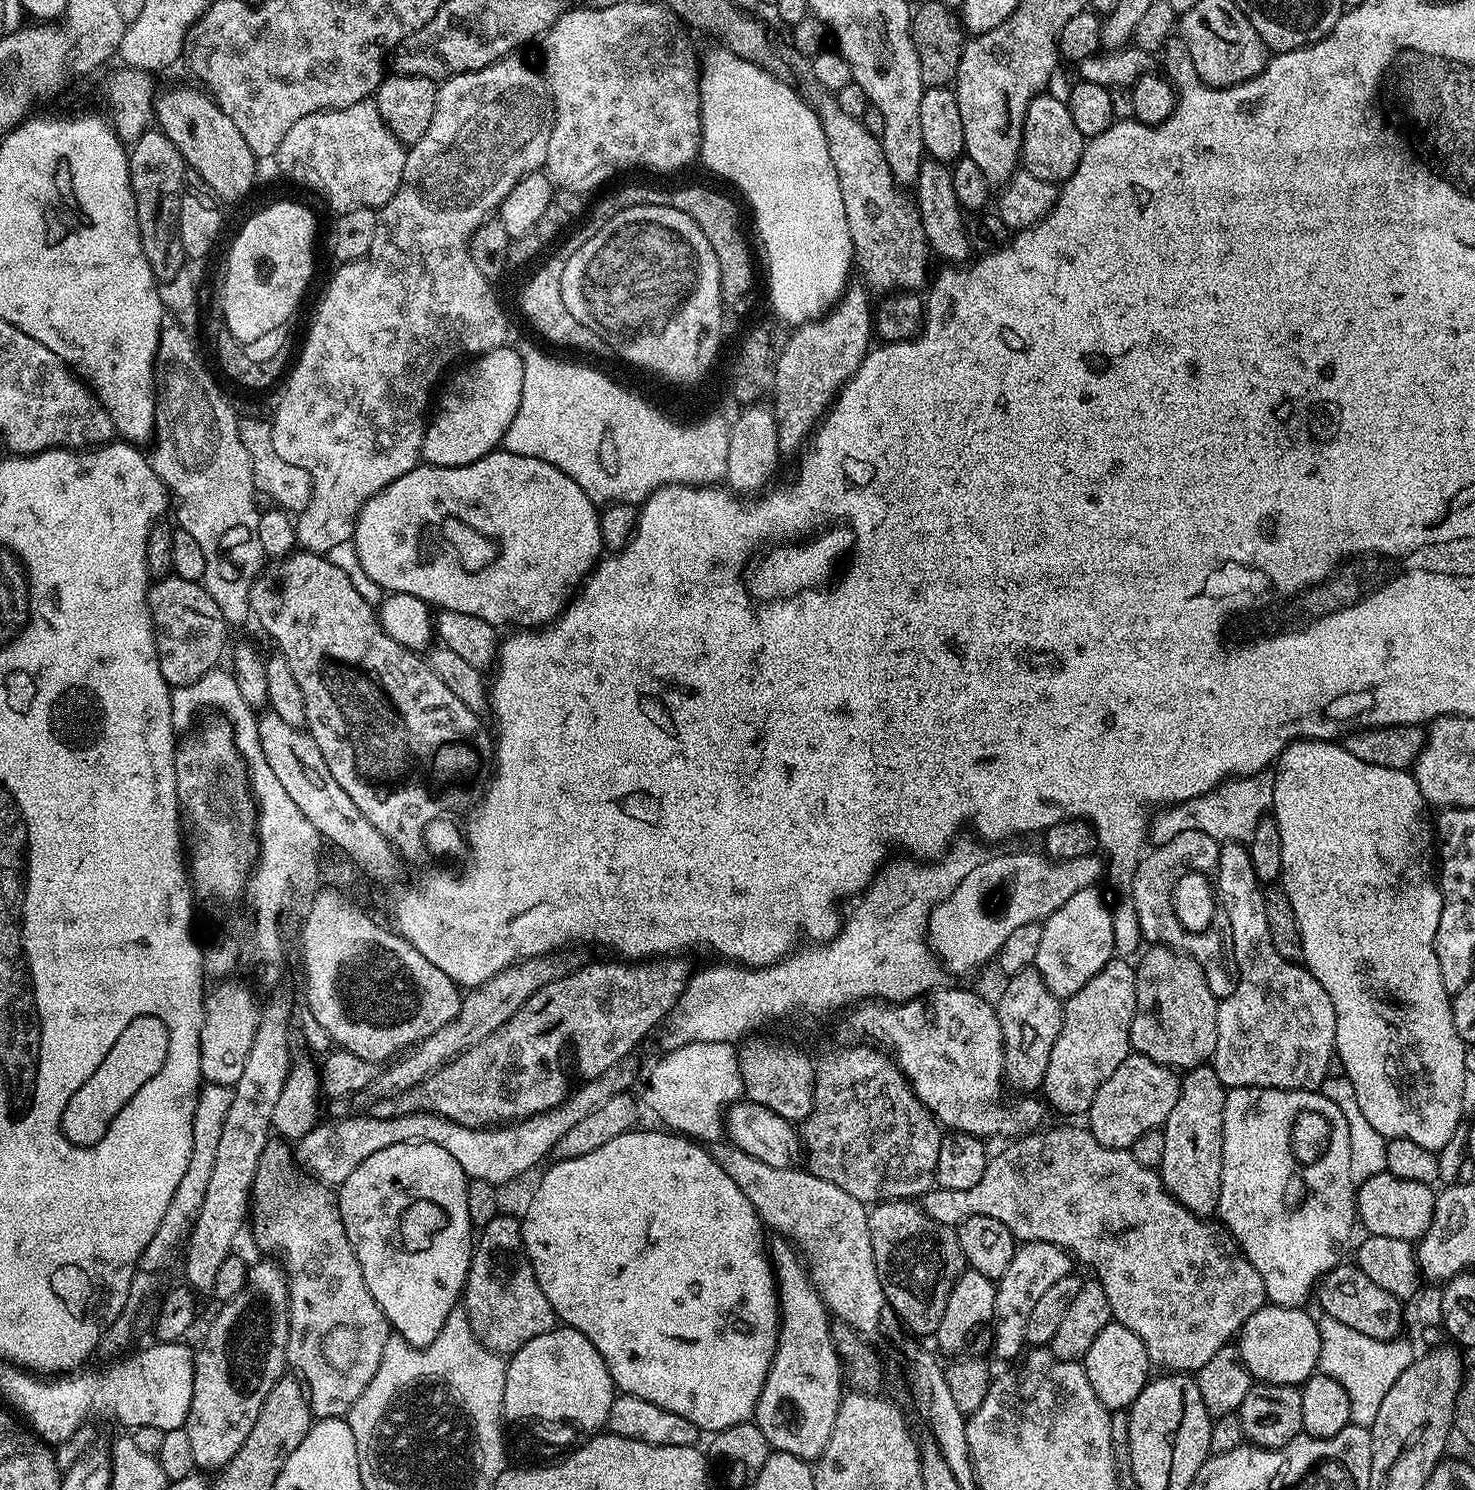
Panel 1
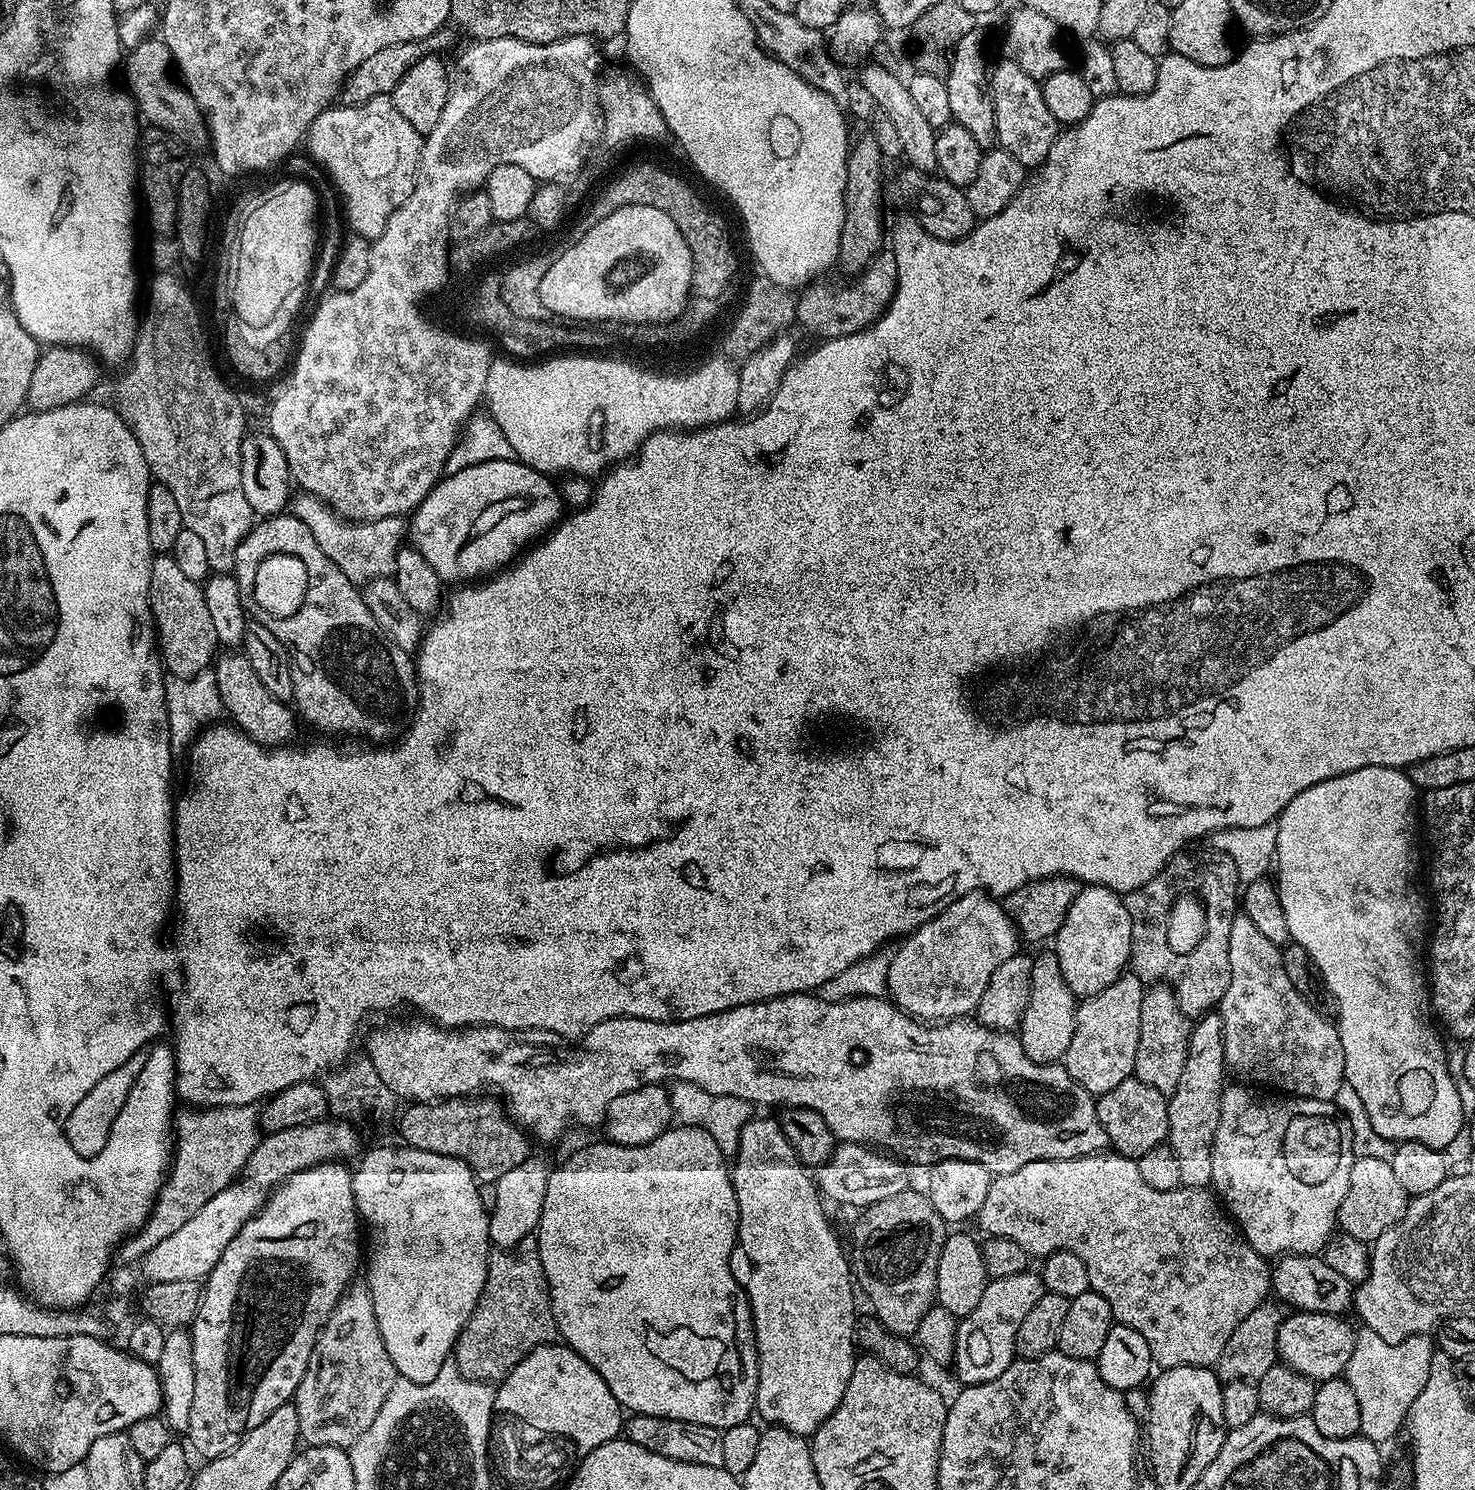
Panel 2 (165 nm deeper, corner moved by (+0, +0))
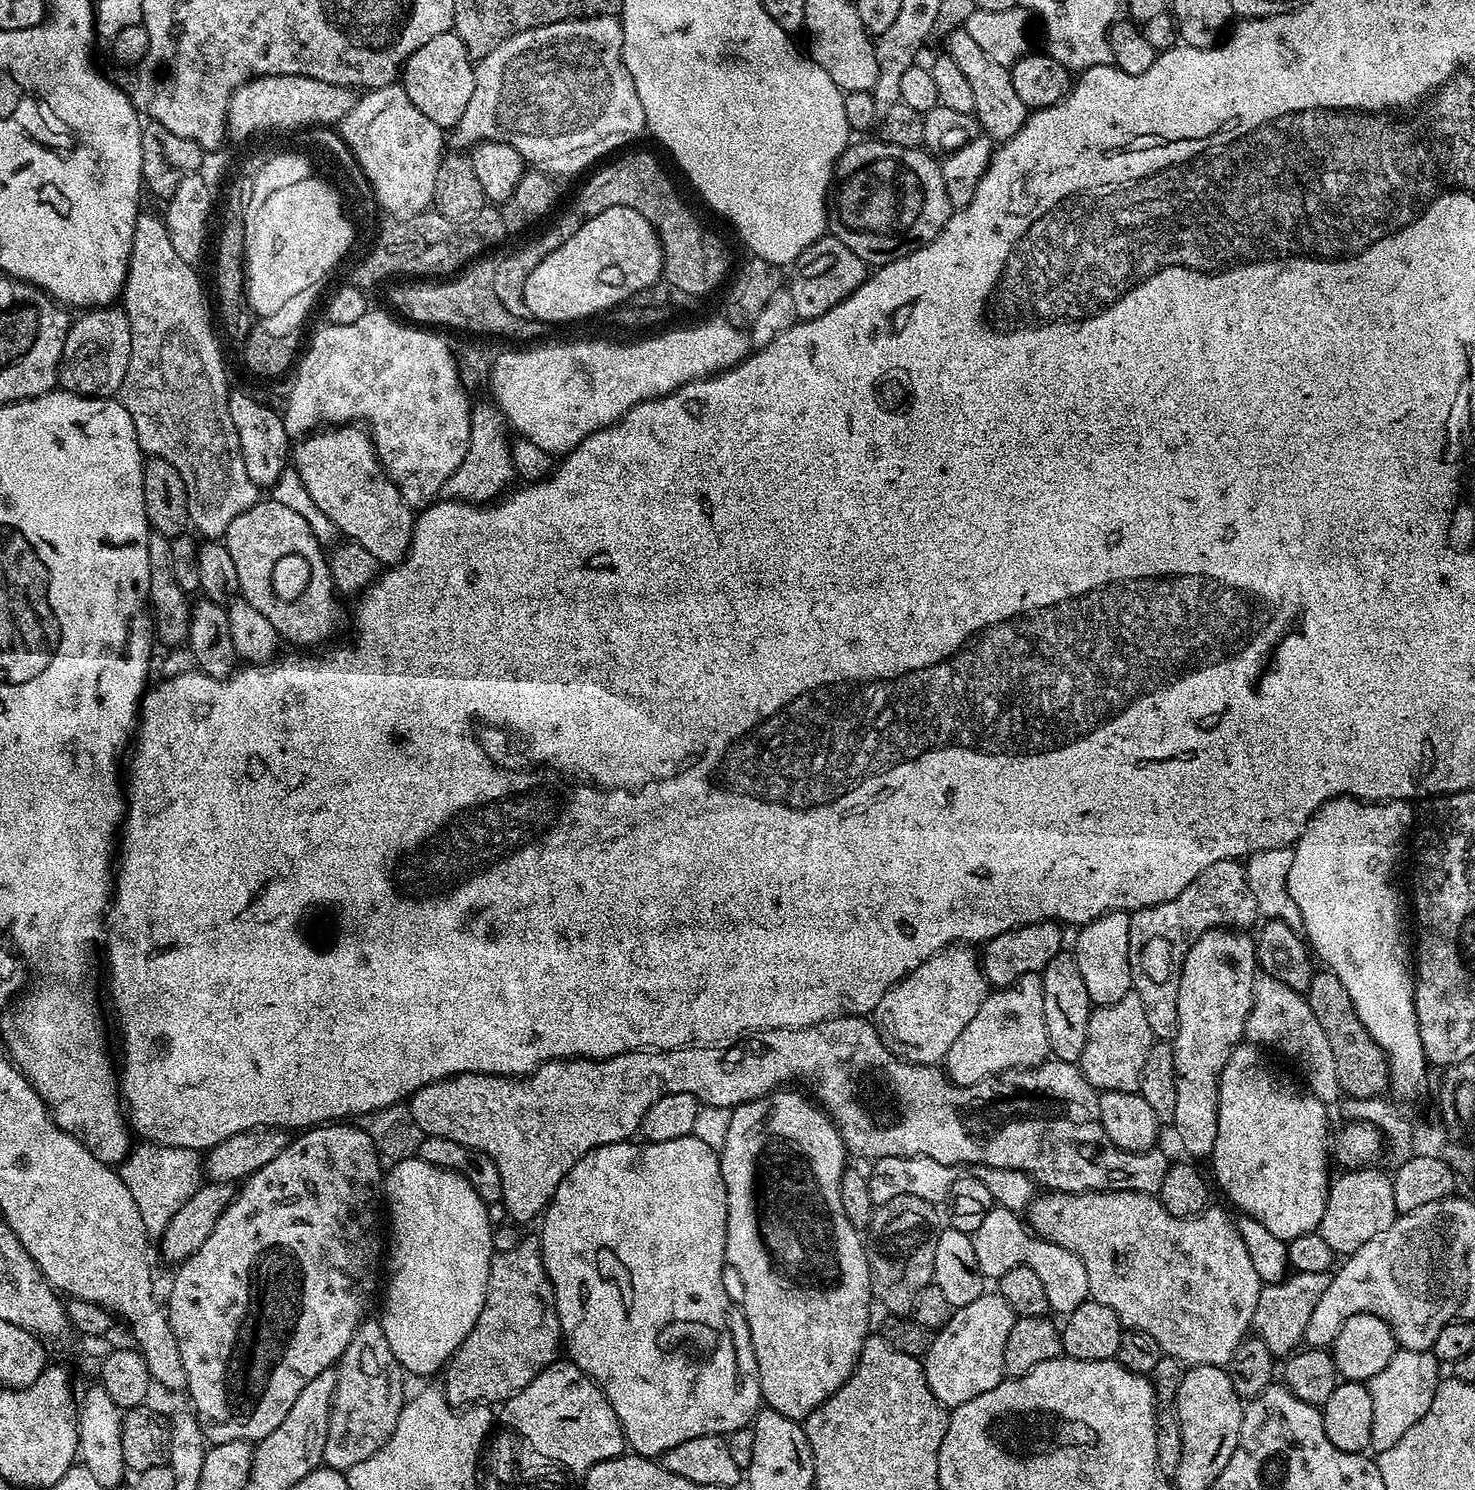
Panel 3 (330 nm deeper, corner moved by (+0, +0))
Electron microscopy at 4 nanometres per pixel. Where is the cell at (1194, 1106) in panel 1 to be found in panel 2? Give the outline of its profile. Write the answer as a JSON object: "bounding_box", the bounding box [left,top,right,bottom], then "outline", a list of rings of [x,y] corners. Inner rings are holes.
{"bounding_box":[1167,1011,1226,1188],"outline":[[[1219,1011],[1204,1013],[1191,1025],[1188,1034],[1188,1057],[1186,1066],[1182,1066],[1182,1078],[1178,1078],[1178,1086],[1167,1097],[1168,1102],[1168,1139],[1167,1144],[1174,1150],[1178,1158],[1178,1167],[1182,1178],[1181,1185],[1186,1188],[1208,1188],[1212,1183],[1214,1162],[1212,1161],[1212,1147],[1214,1134],[1218,1130],[1220,1117],[1220,1103],[1226,1087],[1226,1065],[1224,1062],[1224,1027]]]}

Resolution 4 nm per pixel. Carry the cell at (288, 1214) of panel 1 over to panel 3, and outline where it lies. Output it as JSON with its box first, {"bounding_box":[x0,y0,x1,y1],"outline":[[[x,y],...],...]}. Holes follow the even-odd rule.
{"bounding_box":[323,1318,406,1470],"outline":[[[376,1318],[365,1319],[363,1324],[356,1327],[354,1338],[350,1338],[350,1346],[346,1346],[346,1350],[340,1356],[336,1373],[338,1386],[332,1399],[323,1463],[329,1468],[347,1470],[358,1466],[358,1462],[366,1462],[366,1458],[370,1458],[370,1454],[377,1452],[390,1438],[390,1434],[394,1434],[394,1426],[406,1403],[406,1395],[404,1396],[406,1373],[400,1367],[398,1358],[394,1358],[394,1350],[390,1350],[390,1342],[386,1342],[386,1334],[379,1319]]]}

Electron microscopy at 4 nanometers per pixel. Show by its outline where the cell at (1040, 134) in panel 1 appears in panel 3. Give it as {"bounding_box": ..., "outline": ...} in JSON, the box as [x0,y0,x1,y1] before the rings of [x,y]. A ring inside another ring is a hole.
{"bounding_box":[946,27,1030,142],"outline":[[[963,27],[947,33],[946,40],[948,40],[946,55],[954,58],[958,70],[962,70],[970,86],[970,94],[974,98],[972,112],[980,124],[983,135],[992,137],[993,141],[1003,142],[1014,134],[1018,134],[1018,130],[1022,130],[1022,126],[1028,121],[1030,109],[1024,105],[1022,98],[1018,98],[1018,93],[1014,91],[1010,69],[1006,66],[998,66],[998,62],[986,58],[986,54],[982,54],[974,38],[970,38],[970,34],[966,34]]]}

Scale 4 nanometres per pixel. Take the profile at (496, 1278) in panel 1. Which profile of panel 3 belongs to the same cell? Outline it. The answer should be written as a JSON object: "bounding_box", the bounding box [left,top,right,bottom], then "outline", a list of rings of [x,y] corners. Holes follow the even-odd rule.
{"bounding_box":[443,1239,561,1406],"outline":[[[521,1239],[514,1246],[514,1250],[508,1250],[506,1253],[497,1252],[492,1257],[488,1292],[486,1302],[482,1306],[482,1314],[478,1314],[478,1322],[474,1322],[474,1330],[466,1334],[462,1346],[458,1346],[458,1350],[449,1358],[443,1369],[444,1397],[453,1406],[499,1405],[514,1394],[518,1394],[518,1390],[530,1386],[530,1382],[534,1382],[534,1378],[538,1378],[538,1374],[546,1370],[546,1366],[556,1363],[561,1352],[560,1319],[556,1313],[552,1283],[544,1265],[544,1258],[540,1255],[539,1239]]]}

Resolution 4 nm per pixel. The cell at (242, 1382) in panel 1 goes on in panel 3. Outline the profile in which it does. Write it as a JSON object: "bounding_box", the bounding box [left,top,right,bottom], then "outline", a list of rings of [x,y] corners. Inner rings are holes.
{"bounding_box":[166,1122,386,1445],"outline":[[[329,1122],[301,1131],[297,1136],[300,1136],[297,1140],[296,1137],[289,1139],[286,1150],[282,1150],[282,1154],[278,1154],[274,1162],[266,1162],[266,1166],[259,1168],[253,1176],[239,1185],[218,1222],[214,1222],[210,1238],[206,1238],[206,1242],[198,1246],[196,1253],[177,1267],[180,1269],[177,1270],[176,1277],[172,1280],[172,1289],[168,1292],[166,1313],[169,1326],[178,1342],[178,1350],[181,1351],[181,1362],[184,1364],[187,1380],[186,1394],[192,1399],[191,1411],[196,1413],[196,1421],[204,1431],[205,1441],[209,1445],[239,1440],[259,1442],[278,1430],[278,1426],[282,1426],[282,1418],[290,1414],[290,1406],[298,1402],[298,1394],[302,1394],[306,1382],[318,1378],[322,1370],[333,1367],[346,1346],[350,1346],[350,1338],[354,1338],[356,1327],[363,1324],[369,1315],[368,1307],[376,1296],[376,1287],[379,1284],[381,1287],[382,1284],[380,1212],[382,1216],[382,1189],[386,1172],[370,1134],[366,1134],[363,1128],[352,1122]]]}

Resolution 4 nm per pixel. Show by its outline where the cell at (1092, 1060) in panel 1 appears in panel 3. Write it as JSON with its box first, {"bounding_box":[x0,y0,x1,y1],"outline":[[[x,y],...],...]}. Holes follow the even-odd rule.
{"bounding_box":[1078,991,1153,1092],"outline":[[[1130,991],[1118,1002],[1093,1007],[1086,1026],[1086,1050],[1082,1050],[1078,1065],[1080,1073],[1100,1092],[1139,1092],[1142,1066],[1146,1066],[1146,1054],[1150,1054],[1153,1043],[1142,998]]]}

